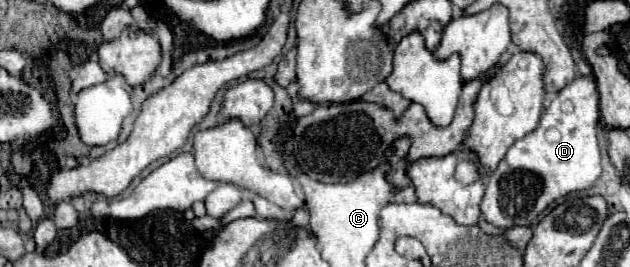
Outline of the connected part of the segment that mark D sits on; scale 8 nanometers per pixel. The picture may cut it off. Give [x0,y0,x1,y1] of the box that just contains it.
[481,75,603,227]

